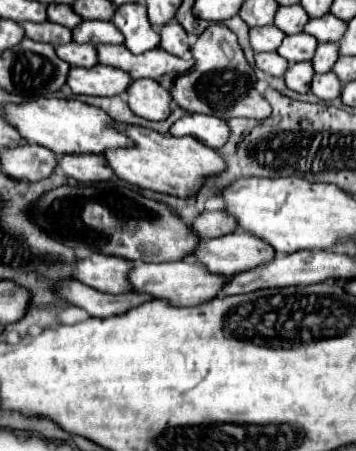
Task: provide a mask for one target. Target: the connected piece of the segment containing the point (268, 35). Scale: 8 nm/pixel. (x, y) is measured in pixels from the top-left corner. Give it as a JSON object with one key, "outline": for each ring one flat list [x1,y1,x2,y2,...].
{"outline":[[262,26,250,30,250,44,256,52,276,52,284,40,284,32,276,26]]}

